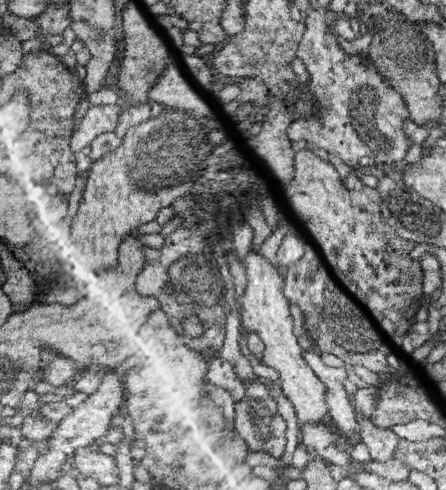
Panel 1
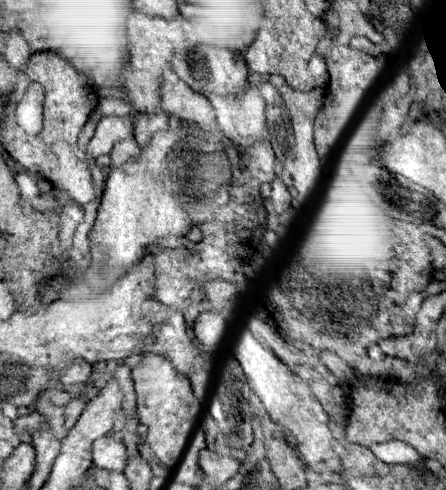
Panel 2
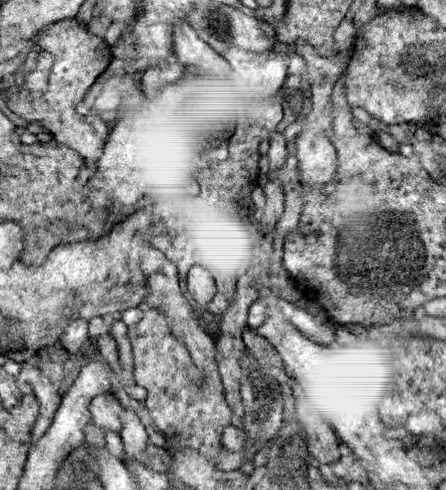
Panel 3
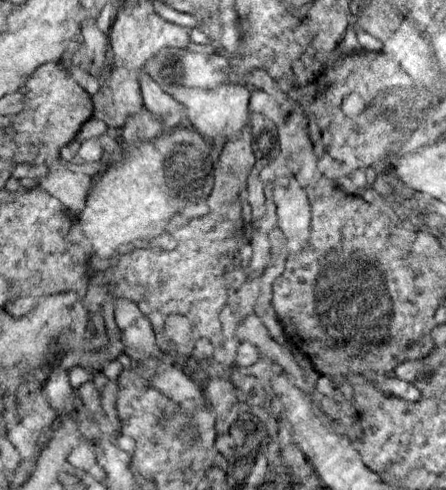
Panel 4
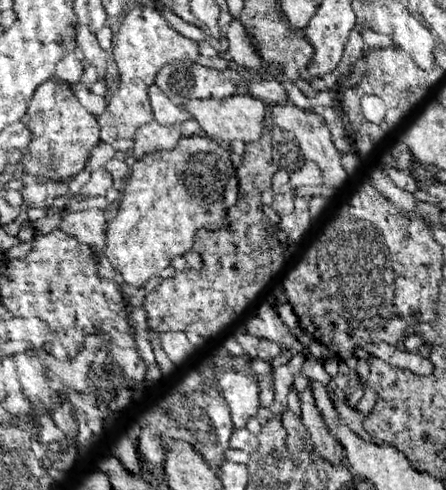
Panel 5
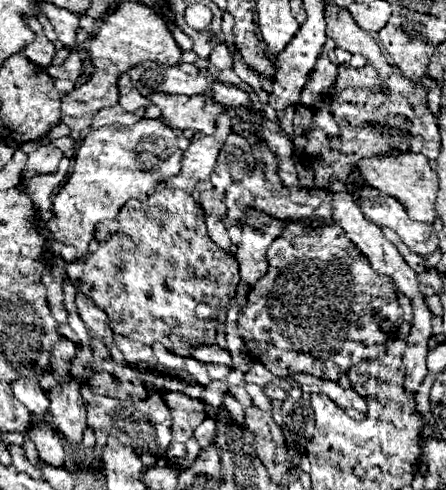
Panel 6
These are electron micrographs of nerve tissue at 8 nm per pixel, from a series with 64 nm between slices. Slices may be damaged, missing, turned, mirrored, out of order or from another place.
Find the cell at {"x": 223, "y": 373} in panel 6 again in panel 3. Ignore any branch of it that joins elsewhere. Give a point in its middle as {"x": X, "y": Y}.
{"x": 258, "y": 313}

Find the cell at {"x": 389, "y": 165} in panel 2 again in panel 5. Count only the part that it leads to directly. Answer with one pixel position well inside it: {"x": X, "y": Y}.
{"x": 427, "y": 129}

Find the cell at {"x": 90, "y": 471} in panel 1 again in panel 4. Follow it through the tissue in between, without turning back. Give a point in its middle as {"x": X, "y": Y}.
{"x": 82, "y": 458}

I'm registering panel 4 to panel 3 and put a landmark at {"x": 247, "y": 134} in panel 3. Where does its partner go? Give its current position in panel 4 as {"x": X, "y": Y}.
{"x": 226, "y": 185}

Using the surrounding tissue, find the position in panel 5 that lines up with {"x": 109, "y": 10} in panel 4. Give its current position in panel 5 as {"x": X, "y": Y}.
{"x": 109, "y": 26}

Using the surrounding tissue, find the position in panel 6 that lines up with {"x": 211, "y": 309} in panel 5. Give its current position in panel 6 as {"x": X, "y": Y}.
{"x": 137, "y": 297}

